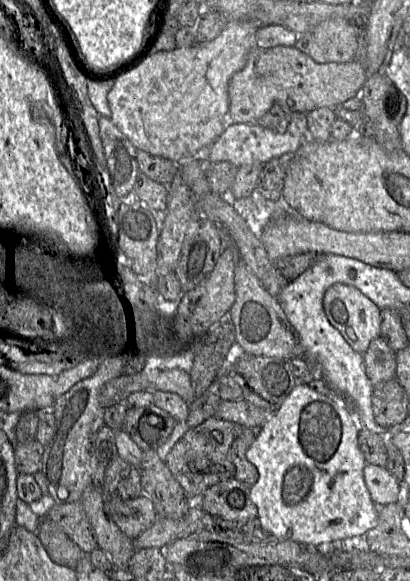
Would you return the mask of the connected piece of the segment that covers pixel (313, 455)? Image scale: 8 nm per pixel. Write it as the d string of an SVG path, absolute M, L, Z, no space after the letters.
M297 380L294 389L273 416L260 428L255 441L246 452L247 460L258 471L258 480L250 488L250 498L258 512L257 523L278 540L294 541L304 546L326 548L354 544L354 542L362 540L370 530L377 526L379 506L373 502L364 480L364 467L367 462L358 443L360 430L360 425L353 416L353 410L350 409L348 402L341 395L319 394L311 389L309 384Z

